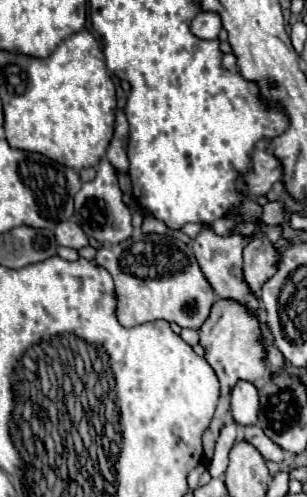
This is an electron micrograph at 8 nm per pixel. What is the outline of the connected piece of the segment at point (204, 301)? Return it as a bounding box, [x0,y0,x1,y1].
[95,234,215,330]

